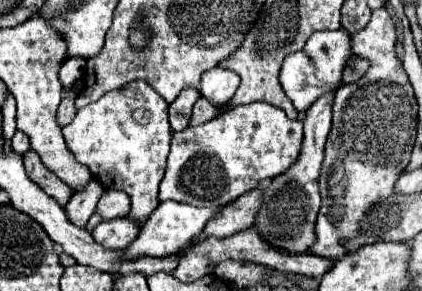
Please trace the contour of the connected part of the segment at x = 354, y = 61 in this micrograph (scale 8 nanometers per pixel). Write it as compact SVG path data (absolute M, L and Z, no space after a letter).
M353 56L349 60L345 72L343 72L343 82L355 82L355 80L359 80L367 72L367 66L369 66L367 60L363 60L359 56Z

